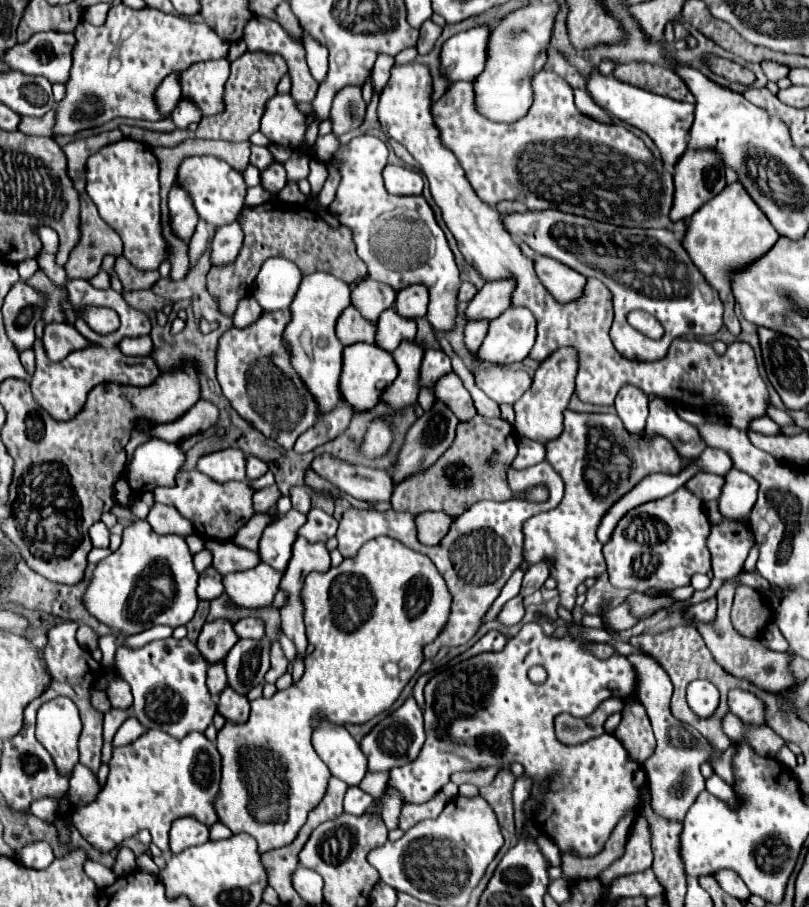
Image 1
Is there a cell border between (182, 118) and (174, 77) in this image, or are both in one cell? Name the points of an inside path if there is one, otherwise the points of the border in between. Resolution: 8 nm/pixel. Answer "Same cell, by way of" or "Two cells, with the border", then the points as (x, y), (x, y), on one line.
Two cells, with the border (170, 117), (170, 115), (173, 113), (173, 110), (177, 107), (177, 104), (179, 103), (179, 100), (181, 99), (182, 95)

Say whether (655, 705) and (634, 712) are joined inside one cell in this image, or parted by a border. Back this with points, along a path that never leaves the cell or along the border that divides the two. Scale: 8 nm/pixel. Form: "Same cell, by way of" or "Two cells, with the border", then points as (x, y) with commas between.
Two cells, with the border (636, 696), (645, 707), (653, 732), (655, 733), (655, 738), (658, 739), (655, 752), (643, 765)

